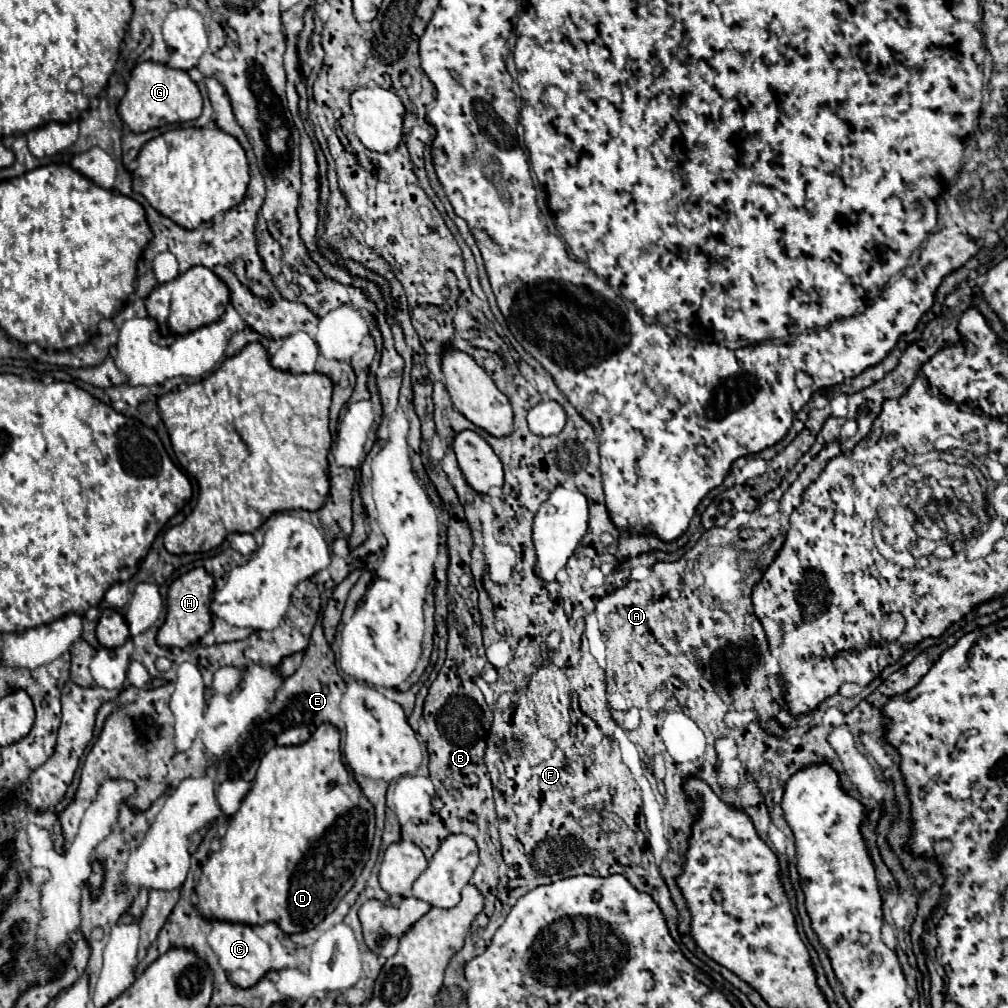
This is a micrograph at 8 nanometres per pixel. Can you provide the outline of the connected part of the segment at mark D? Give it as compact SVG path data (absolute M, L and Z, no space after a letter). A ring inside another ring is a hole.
M320 724L308 742L298 744L298 746L274 746L262 758L260 768L258 768L258 774L256 774L256 778L252 782L250 792L246 794L240 810L228 822L226 834L220 840L220 844L222 844L220 852L210 854L208 860L206 860L206 864L202 866L202 874L200 874L198 888L196 888L198 910L206 918L228 920L228 922L244 922L244 924L250 924L250 926L266 924L266 922L276 922L286 934L310 930L316 924L320 924L338 906L338 902L344 898L344 894L354 886L356 878L360 876L360 872L362 872L362 868L364 868L364 864L368 860L368 850L370 850L372 838L374 838L374 806L364 796L362 788L358 786L358 782L354 780L354 776L346 770L346 766L342 762L342 754L340 754L340 732L338 732L338 728L332 726L332 724Z

